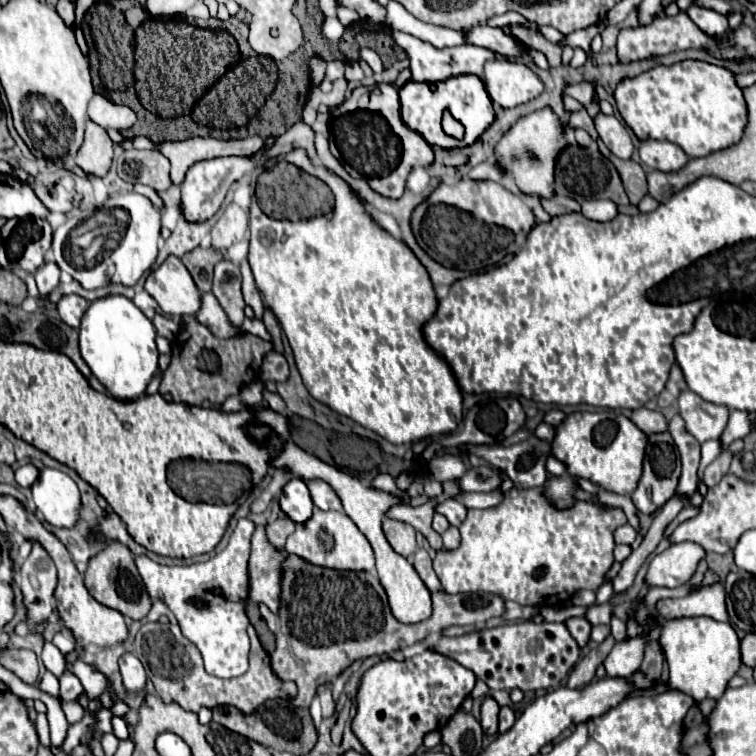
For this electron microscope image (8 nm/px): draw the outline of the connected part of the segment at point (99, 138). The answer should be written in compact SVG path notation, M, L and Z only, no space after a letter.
M86 120L86 136L84 144L76 154L76 164L90 174L96 174L98 178L106 176L110 164L112 164L112 140L108 132L94 124L92 120Z

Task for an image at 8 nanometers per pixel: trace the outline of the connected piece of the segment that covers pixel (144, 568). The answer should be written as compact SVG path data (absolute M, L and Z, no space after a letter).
M240 518L228 546L206 562L190 566L164 566L148 556L138 556L136 566L144 580L150 598L160 598L176 616L182 634L196 644L202 652L206 672L218 678L242 676L248 670L250 640L246 628L250 624L246 616L248 600L248 556L250 538L254 534L254 522Z

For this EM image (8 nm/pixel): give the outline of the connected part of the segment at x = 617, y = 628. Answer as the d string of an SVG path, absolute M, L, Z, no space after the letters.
M612 616L610 626L611 635L615 638L616 641L621 641L626 637L626 622L618 619L615 616Z

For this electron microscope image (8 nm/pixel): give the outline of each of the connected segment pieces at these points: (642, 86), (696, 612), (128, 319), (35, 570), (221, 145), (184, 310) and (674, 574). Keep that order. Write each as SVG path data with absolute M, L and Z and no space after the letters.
M684 60L672 66L658 66L632 80L622 80L614 92L614 98L622 118L640 140L668 140L672 144L678 144L688 154L688 158L702 158L710 152L736 144L746 128L746 102L742 90L734 84L734 76L726 68L706 62Z
M722 584L706 586L694 594L688 594L684 598L672 598L672 600L660 600L658 612L670 620L670 618L684 618L684 616L708 616L718 622L728 620L726 604L724 604L724 590Z
M110 294L88 304L80 322L80 354L92 374L108 388L108 394L120 400L132 400L144 394L158 368L156 328L144 312L126 296Z
M36 542L22 564L20 590L26 606L26 624L30 628L46 622L54 612L56 568L46 550Z
M248 136L244 140L216 140L216 138L190 138L184 142L162 142L158 150L172 164L172 182L182 184L186 170L200 162L218 156L252 156L264 150L264 136Z
M168 256L152 270L144 288L168 316L194 316L200 308L200 292L176 256Z
M682 542L656 554L650 564L644 582L648 586L676 588L686 584L696 572L698 560L706 556L706 550L694 542Z

